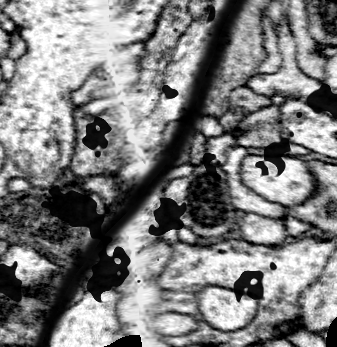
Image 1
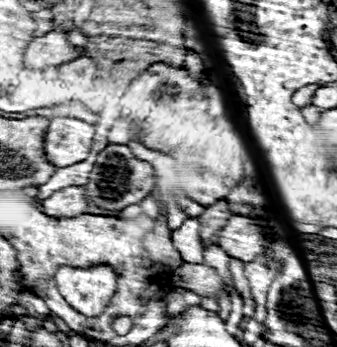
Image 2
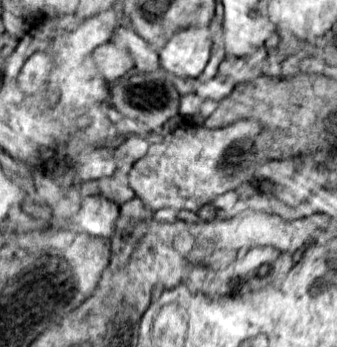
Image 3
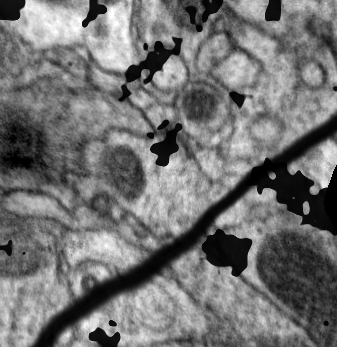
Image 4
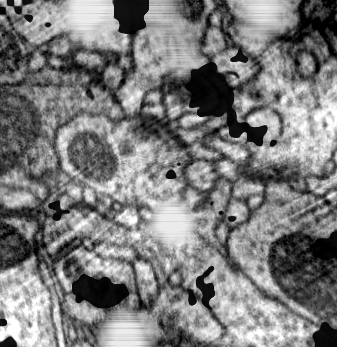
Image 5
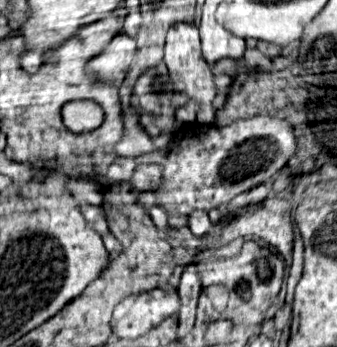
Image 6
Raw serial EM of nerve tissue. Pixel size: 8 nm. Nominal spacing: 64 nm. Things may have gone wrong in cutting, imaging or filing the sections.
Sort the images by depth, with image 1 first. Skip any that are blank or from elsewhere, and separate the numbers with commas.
1, 2, 3, 4, 5, 6

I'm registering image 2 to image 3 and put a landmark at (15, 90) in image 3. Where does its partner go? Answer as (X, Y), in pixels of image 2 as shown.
(98, 317)

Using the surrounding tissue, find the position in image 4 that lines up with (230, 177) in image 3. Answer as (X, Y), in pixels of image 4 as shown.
(130, 197)

